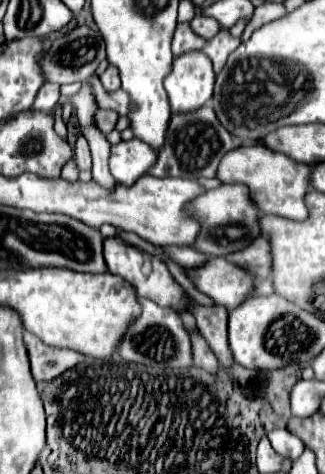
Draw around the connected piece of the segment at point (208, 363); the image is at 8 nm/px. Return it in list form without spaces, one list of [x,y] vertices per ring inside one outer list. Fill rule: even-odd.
[[[190,333],[192,337],[192,353],[194,353],[194,365],[208,371],[208,373],[216,373],[218,371],[218,359],[212,353],[212,349],[208,347],[208,343],[204,341],[204,337],[200,337],[198,333]]]

